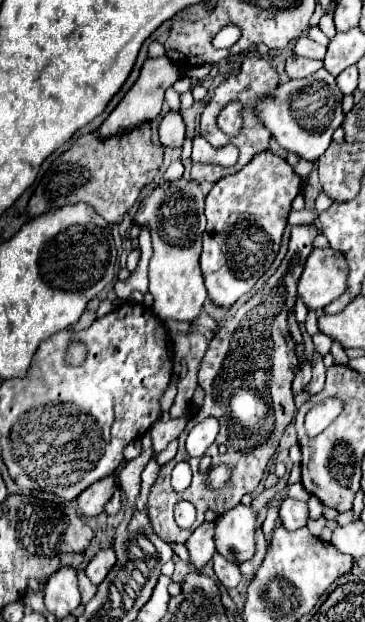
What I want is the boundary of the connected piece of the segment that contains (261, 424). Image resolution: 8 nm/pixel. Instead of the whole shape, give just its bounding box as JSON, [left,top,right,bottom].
[146,226,318,542]

